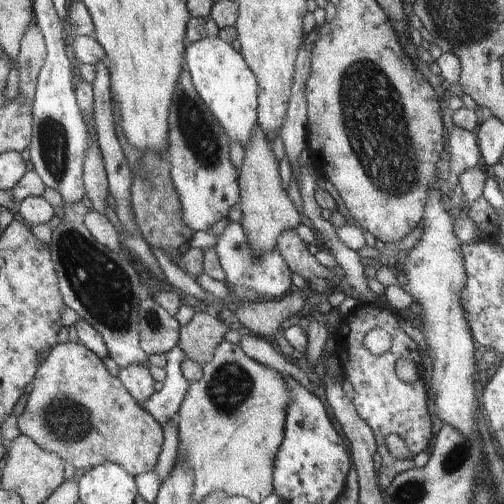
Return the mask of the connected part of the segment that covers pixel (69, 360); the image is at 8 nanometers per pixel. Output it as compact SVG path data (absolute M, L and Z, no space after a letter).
M68 341L51 348L34 376L32 392L18 417L18 428L40 448L58 455L64 464L72 464L74 468L92 468L114 463L133 477L154 469L163 449L163 428L132 398L120 379L110 374L102 359L80 342Z

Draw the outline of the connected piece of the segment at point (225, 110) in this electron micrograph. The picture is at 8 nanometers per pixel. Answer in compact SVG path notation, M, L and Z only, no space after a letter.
M217 36L187 44L184 62L196 92L224 129L229 142L238 142L246 148L258 125L258 81L244 57Z

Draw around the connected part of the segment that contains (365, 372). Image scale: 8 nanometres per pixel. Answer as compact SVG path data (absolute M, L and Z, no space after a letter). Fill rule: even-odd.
M360 300L355 306L352 312L341 317L339 322L339 327L335 334L335 350L334 354L341 360L341 364L344 367L344 378L349 380L354 388L355 395L351 400L355 406L356 412L359 417L368 423L368 426L372 429L377 442L377 451L382 456L382 466L377 473L377 484L380 490L389 488L392 484L393 478L408 469L414 468L415 464L413 457L419 452L430 450L430 444L432 443L432 438L434 435L433 426L430 421L430 413L428 413L428 392L426 390L425 376L418 379L414 384L408 384L402 382L395 373L395 364L399 358L412 359L418 366L425 367L428 362L428 358L425 356L424 352L421 351L416 342L400 327L398 323L398 313L392 306L388 306L384 303L367 303L366 301ZM380 327L383 328L391 338L391 347L388 352L381 354L380 356L374 356L364 344L364 339L366 333L373 328ZM388 434L396 434L404 440L408 450L411 452L412 457L406 459L396 459L388 451L384 438Z

